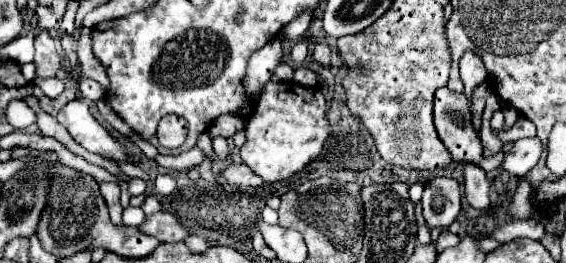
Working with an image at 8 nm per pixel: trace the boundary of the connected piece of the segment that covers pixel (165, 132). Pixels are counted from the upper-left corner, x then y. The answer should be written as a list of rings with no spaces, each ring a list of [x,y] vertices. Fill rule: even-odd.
[[[166,115],[160,119],[158,125],[158,141],[164,147],[180,147],[186,139],[186,121],[178,115]]]

